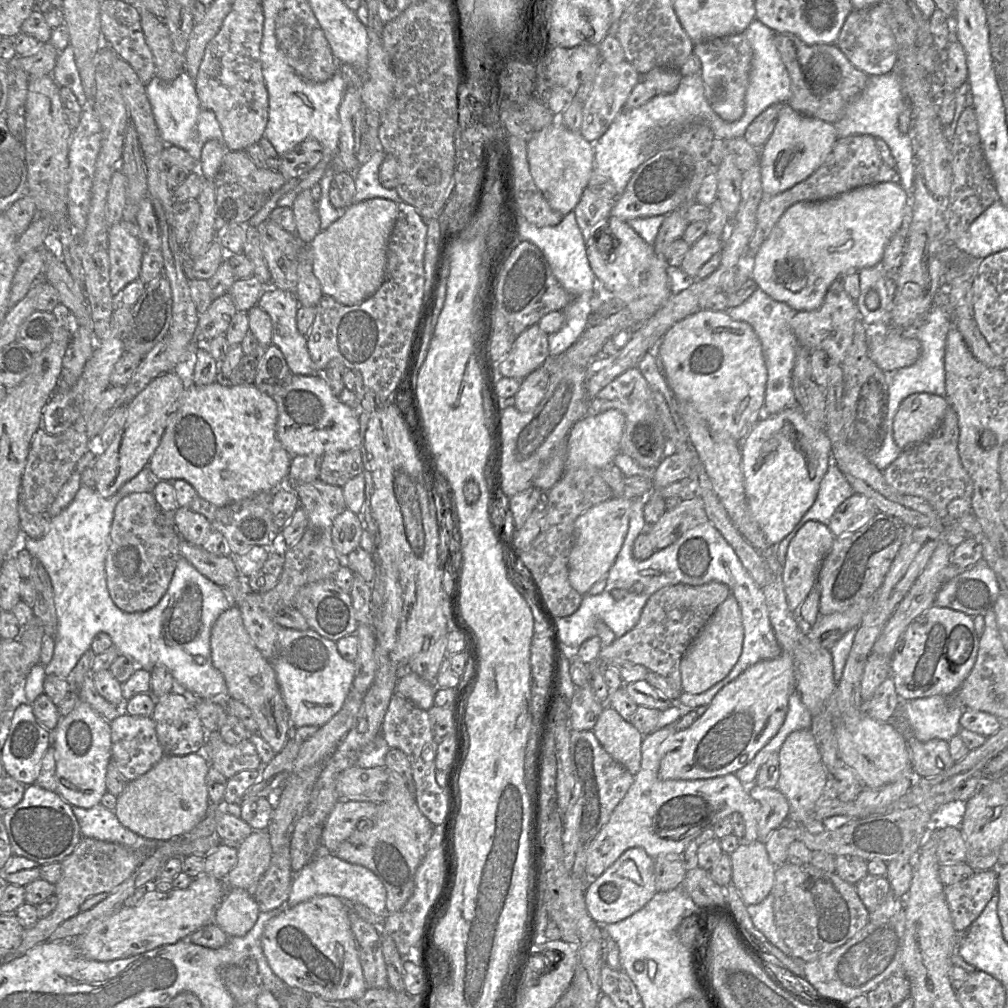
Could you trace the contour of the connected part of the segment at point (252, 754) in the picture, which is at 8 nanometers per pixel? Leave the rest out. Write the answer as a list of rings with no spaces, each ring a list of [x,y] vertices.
[[[219,731],[206,734],[207,746],[199,754],[227,779],[244,770],[261,770],[263,763],[254,744],[243,740],[237,745],[226,743]]]

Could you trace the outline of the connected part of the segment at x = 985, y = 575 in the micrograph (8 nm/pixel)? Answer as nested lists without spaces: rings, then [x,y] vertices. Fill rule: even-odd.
[[[980,560],[946,581],[937,592],[933,604],[971,617],[984,616],[994,606],[999,595],[996,574],[985,560]]]

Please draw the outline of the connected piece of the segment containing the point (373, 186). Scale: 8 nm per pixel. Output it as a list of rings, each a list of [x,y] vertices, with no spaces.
[[[379,149],[369,160],[360,165],[354,174],[356,194],[354,203],[372,198],[385,198],[400,203],[402,200],[396,189],[383,187],[378,178],[379,168],[385,158],[386,153]]]

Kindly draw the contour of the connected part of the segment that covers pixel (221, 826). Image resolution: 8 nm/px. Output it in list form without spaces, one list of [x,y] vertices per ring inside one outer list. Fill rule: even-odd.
[[[222,801],[216,811],[216,832],[224,843],[238,846],[254,831],[241,818],[239,805]]]

